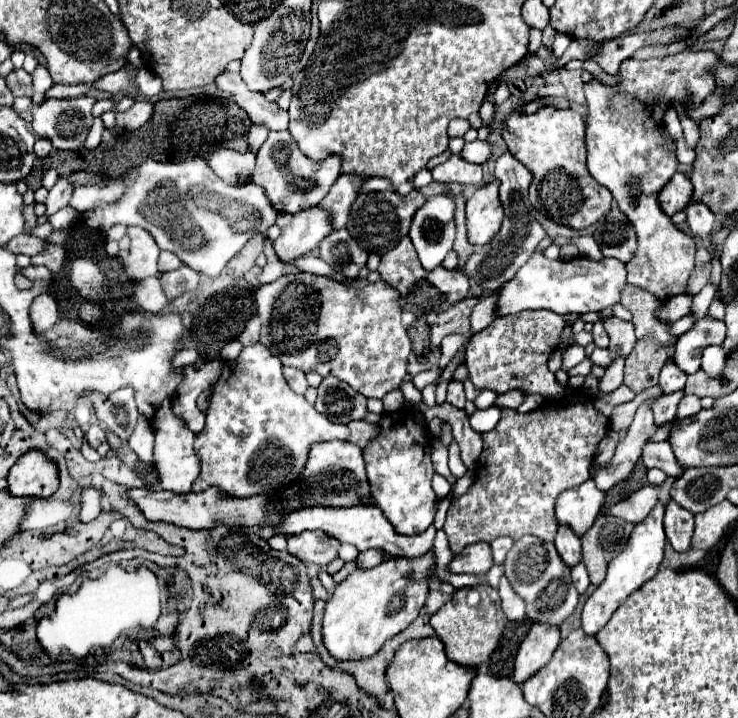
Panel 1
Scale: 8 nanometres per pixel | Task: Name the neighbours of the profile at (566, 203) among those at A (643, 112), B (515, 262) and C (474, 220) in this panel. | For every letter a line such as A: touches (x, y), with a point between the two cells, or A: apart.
A: touches (587, 166)
B: touches (530, 179)
C: apart

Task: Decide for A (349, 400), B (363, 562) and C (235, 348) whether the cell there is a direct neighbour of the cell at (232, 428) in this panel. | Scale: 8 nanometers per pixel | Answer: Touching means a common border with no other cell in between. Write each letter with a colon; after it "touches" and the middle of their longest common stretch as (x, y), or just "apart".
A: touches (326, 416)
B: apart
C: touches (236, 357)

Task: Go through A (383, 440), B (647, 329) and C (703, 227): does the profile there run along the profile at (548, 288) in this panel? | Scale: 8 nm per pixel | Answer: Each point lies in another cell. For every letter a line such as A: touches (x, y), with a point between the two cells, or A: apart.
A: apart
B: touches (621, 292)
C: apart

